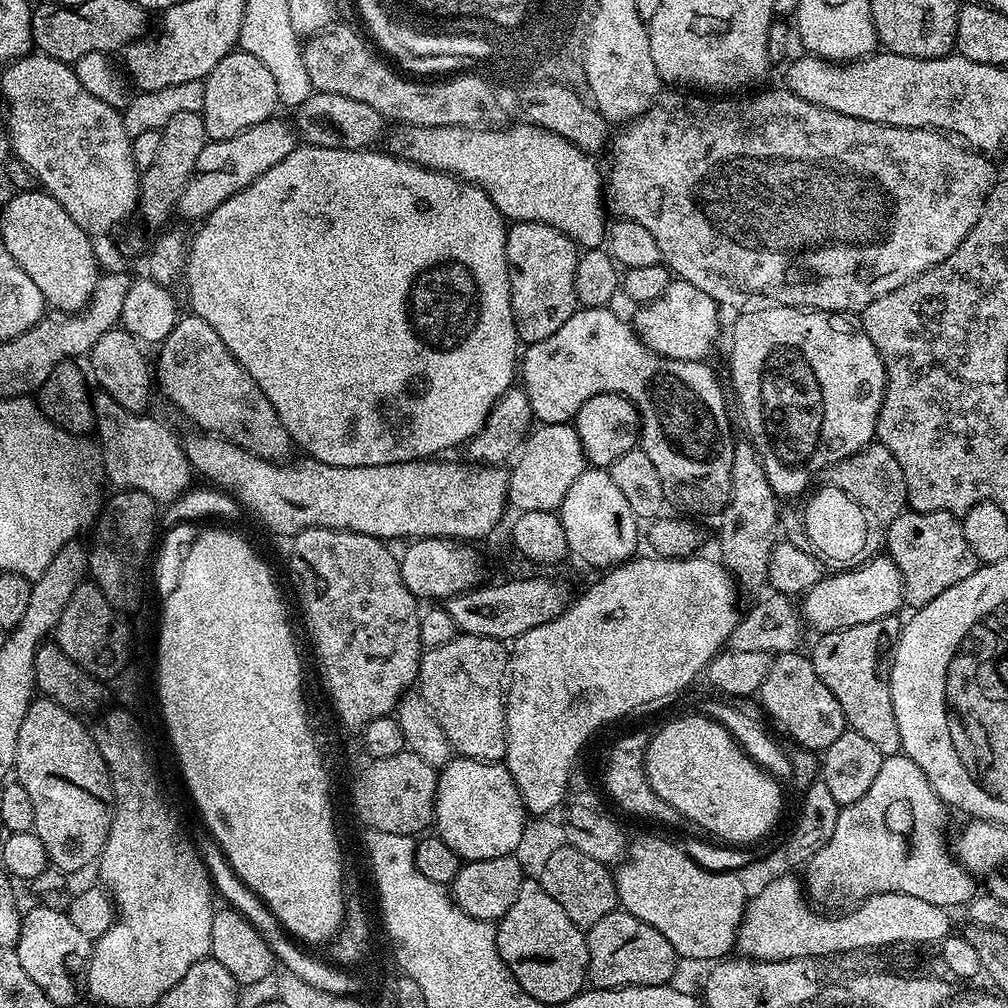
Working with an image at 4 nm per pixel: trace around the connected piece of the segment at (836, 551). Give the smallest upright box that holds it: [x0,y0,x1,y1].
[802,486,881,570]

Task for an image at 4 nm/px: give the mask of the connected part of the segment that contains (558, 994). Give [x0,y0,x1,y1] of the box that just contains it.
[496,878,588,1006]

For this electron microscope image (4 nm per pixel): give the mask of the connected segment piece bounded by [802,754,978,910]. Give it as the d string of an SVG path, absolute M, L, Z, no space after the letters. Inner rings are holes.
M897 754L884 757L882 766L878 770L877 776L874 777L874 783L870 786L870 790L866 790L866 794L862 794L862 798L858 798L858 802L845 804L841 807L838 823L834 825L834 834L831 836L830 842L826 842L826 846L822 846L822 850L818 850L818 854L814 854L814 858L810 858L803 869L803 872L805 872L804 876L802 875L802 884L806 889L807 899L820 910L851 910L874 894L893 892L894 894L914 894L914 898L922 898L925 902L934 902L934 906L942 906L949 910L955 910L959 904L960 907L966 906L972 901L972 897L977 895L978 884L972 873L950 851L949 841L948 844L944 841L944 827L948 824L948 815L950 815L950 812L944 801L932 789L920 767L909 756Z

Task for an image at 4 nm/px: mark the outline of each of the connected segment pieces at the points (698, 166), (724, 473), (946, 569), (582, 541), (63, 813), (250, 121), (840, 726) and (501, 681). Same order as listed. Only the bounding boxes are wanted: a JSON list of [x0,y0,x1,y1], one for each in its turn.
[[606,86,998,314],[518,307,737,518],[886,510,978,610],[558,467,637,570],[14,698,114,874],[204,50,280,141],[758,651,846,753],[418,634,510,761]]

